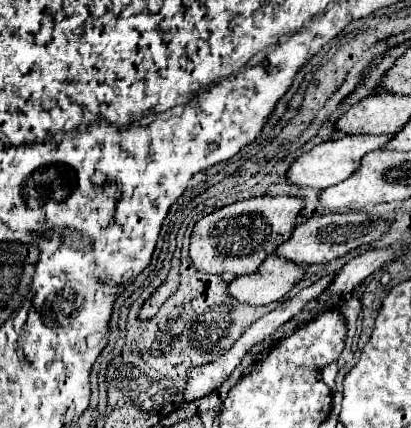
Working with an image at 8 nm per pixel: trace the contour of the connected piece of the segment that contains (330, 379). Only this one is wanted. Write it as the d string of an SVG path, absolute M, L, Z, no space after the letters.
M337 362L330 363L325 369L323 369L322 372L322 378L325 384L330 388L330 389L335 389L336 388L336 376L338 373L338 364Z

